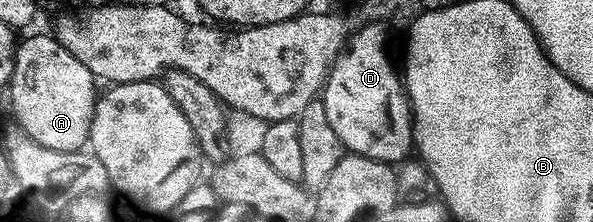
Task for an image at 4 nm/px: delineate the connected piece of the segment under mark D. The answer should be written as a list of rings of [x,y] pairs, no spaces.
[[[369,22],[356,31],[346,49],[337,58],[328,74],[322,97],[326,104],[326,117],[338,132],[345,151],[361,154],[379,162],[399,164],[409,157],[414,150],[412,137],[412,104],[408,100],[408,91],[404,89],[401,71],[392,63],[392,42],[388,39],[387,25],[384,22]]]

